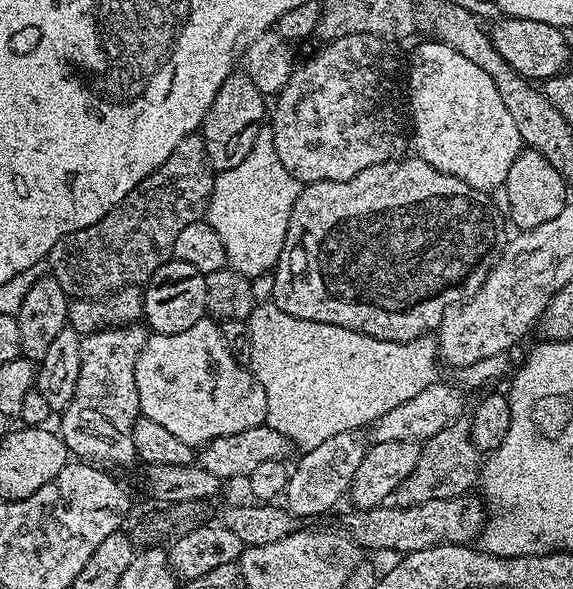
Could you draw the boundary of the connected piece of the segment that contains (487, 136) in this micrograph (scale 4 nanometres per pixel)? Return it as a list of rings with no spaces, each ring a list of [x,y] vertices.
[[[427,38],[424,44],[415,48],[411,56],[411,73],[406,73],[405,88],[411,91],[411,128],[415,131],[414,155],[420,160],[429,162],[441,174],[449,174],[453,178],[461,178],[469,186],[488,194],[502,189],[509,174],[509,166],[524,147],[523,139],[517,134],[517,125],[509,110],[505,110],[505,102],[501,102],[501,94],[497,94],[497,86],[493,86],[493,78],[481,70],[481,66],[469,62],[465,54],[457,54],[453,46],[434,38]]]

